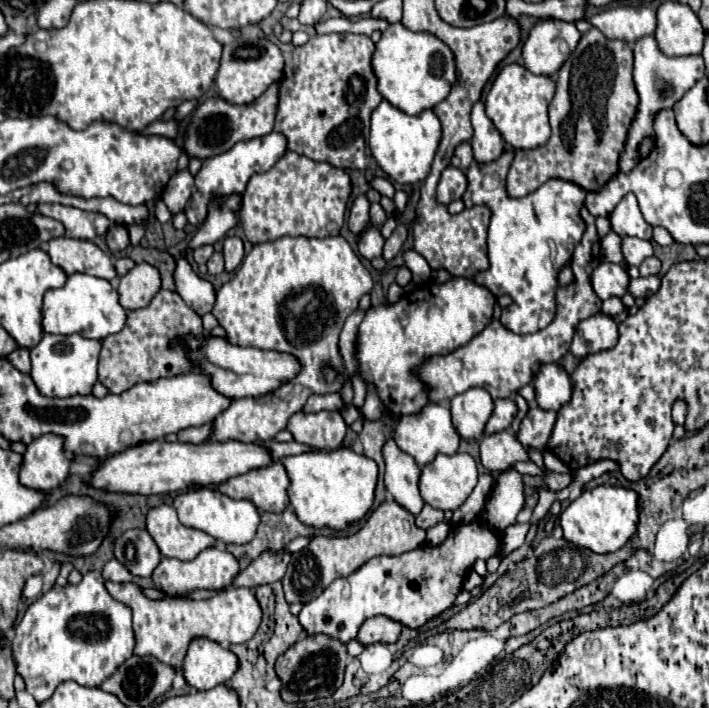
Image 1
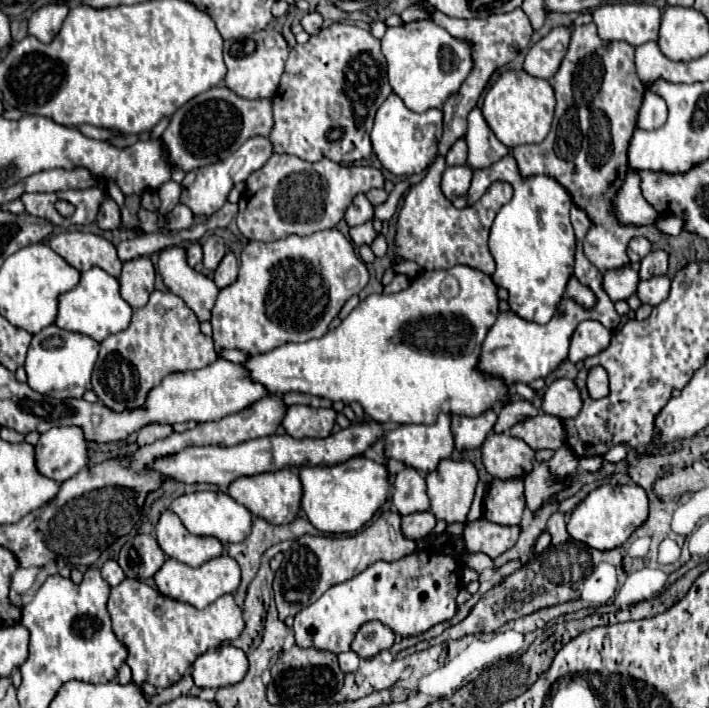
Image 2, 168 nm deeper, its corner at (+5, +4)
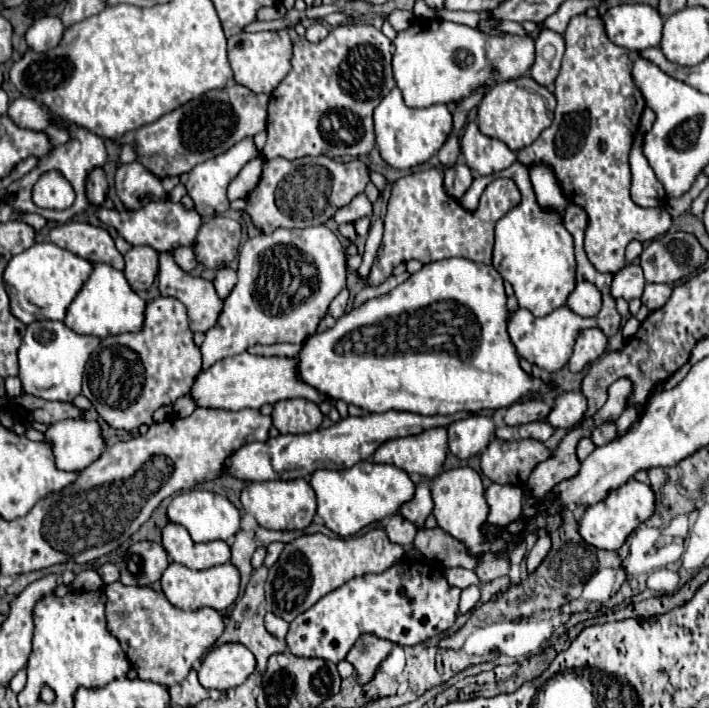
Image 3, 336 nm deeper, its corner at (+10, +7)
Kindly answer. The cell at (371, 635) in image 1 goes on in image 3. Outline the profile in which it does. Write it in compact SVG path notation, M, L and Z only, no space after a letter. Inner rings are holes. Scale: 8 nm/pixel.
M364 633L354 643L354 647L350 649L346 659L354 665L358 681L366 683L366 681L370 681L370 677L374 677L376 669L380 667L380 663L386 659L386 655L390 651L392 651L390 641L380 639L380 637L372 635L372 633Z

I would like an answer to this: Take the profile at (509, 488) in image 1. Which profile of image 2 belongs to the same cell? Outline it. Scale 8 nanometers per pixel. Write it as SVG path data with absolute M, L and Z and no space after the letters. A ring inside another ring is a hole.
M493 480L483 500L483 516L503 526L515 526L521 522L525 510L523 480Z

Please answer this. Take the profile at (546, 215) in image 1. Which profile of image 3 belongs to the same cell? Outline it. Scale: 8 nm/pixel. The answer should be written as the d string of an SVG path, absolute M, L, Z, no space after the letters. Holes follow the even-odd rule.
M512 163L508 169L492 173L488 177L476 177L466 191L466 195L460 199L464 209L474 211L478 207L478 199L486 185L494 181L496 177L508 177L516 183L520 189L522 201L512 207L506 215L502 215L496 223L496 243L494 243L494 255L492 265L502 275L504 281L508 281L514 289L514 295L518 299L518 305L528 309L534 317L544 317L552 313L554 309L566 305L568 295L572 293L576 285L576 261L574 261L574 243L570 233L564 227L564 221L556 209L542 207L536 199L528 167L522 163Z

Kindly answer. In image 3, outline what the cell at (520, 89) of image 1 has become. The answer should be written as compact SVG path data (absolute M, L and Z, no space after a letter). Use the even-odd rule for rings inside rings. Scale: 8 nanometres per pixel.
M522 75L518 79L500 81L486 91L482 103L478 105L478 127L484 135L500 139L512 151L518 151L522 147L532 145L538 139L538 135L546 127L550 127L554 107L554 95L546 87L538 85L532 77Z

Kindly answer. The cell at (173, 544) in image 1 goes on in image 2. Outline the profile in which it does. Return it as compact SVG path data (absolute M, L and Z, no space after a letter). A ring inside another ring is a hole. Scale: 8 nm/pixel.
M165 510L159 518L157 542L167 556L193 568L199 568L207 560L223 554L223 544L217 538L199 538L189 534L179 516L171 510Z

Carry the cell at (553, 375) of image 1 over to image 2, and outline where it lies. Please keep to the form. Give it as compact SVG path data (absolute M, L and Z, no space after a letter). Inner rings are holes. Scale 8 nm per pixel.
M561 378L561 380L555 380L547 388L541 410L551 416L557 416L561 420L567 420L567 418L575 418L579 414L581 406L583 406L583 400L581 400L581 394L579 394L579 388L575 386L575 382Z

